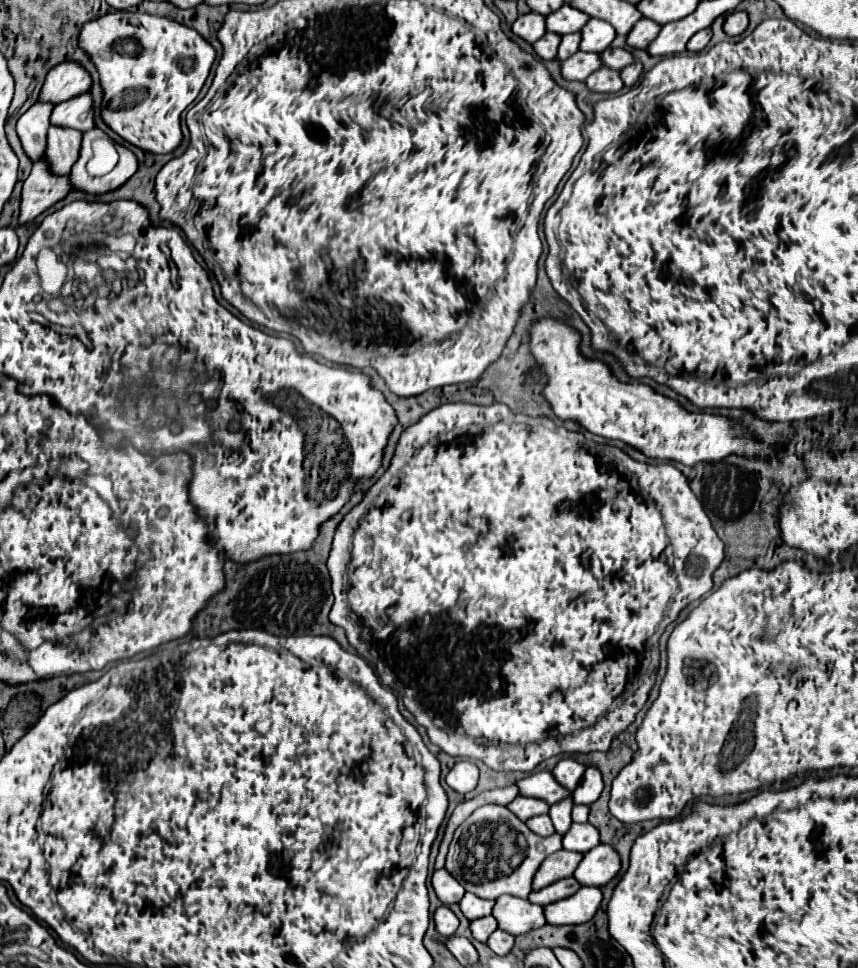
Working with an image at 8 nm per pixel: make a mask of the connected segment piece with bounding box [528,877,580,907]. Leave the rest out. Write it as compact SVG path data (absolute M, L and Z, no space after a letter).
M566 877L566 879L560 879L540 891L532 891L528 895L528 901L534 903L534 905L540 905L540 907L546 907L554 901L560 901L560 899L566 899L570 897L572 893L576 893L580 889L580 883L576 883L574 877Z

